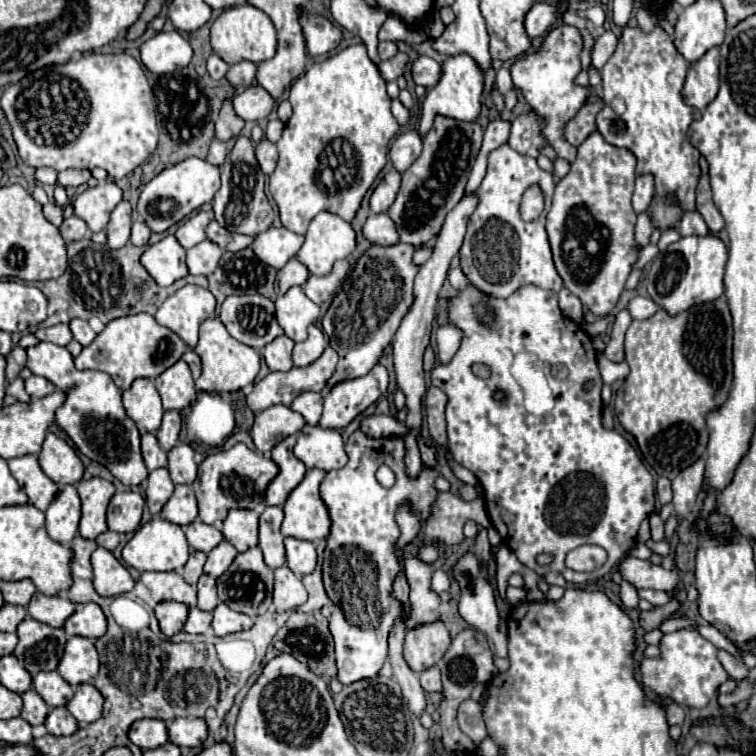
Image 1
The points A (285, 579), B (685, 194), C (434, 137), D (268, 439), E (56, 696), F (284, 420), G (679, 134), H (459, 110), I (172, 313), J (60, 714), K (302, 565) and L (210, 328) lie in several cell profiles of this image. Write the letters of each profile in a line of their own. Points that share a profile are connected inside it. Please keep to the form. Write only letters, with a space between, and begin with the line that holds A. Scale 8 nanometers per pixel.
A
B G
C
D F
E
H
I
J
K
L

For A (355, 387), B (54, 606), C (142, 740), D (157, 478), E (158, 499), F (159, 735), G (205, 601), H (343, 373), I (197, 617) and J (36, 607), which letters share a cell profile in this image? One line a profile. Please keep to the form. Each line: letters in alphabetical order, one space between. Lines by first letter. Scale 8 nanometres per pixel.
A
B J
C F
D E
G
H
I

